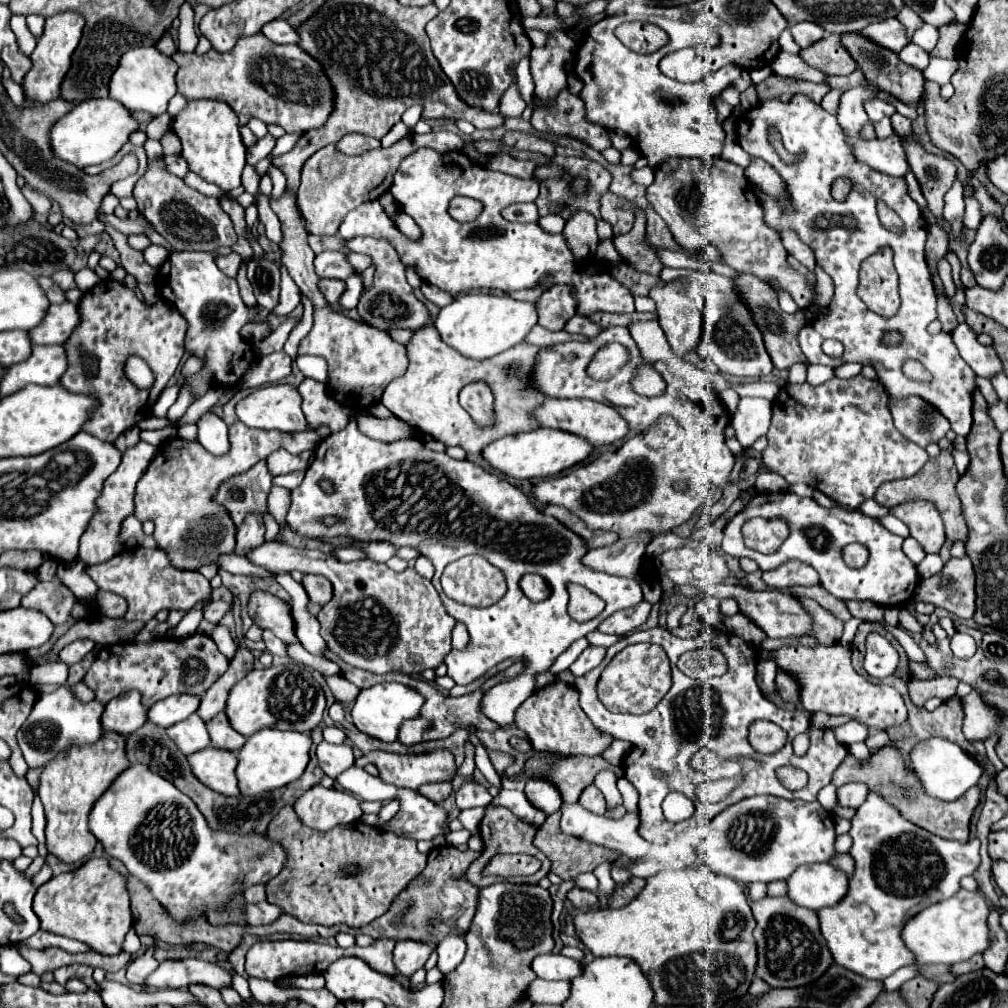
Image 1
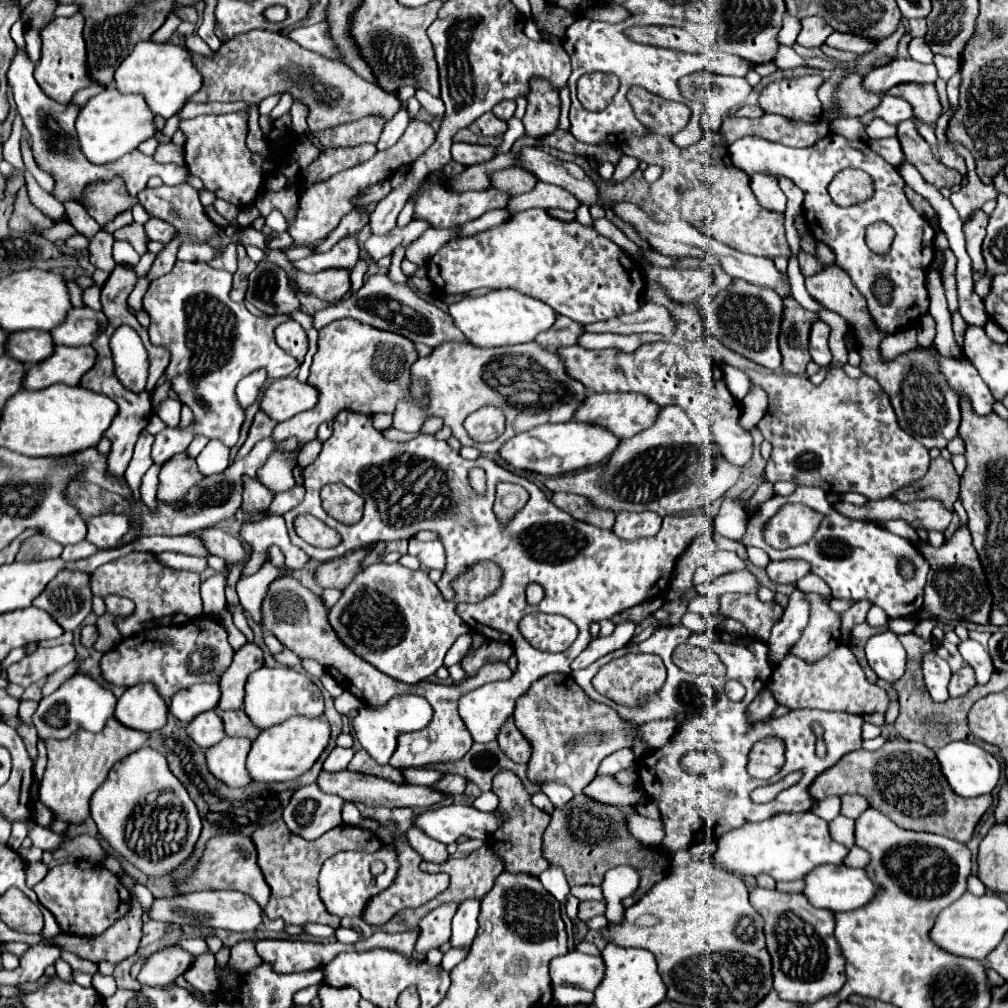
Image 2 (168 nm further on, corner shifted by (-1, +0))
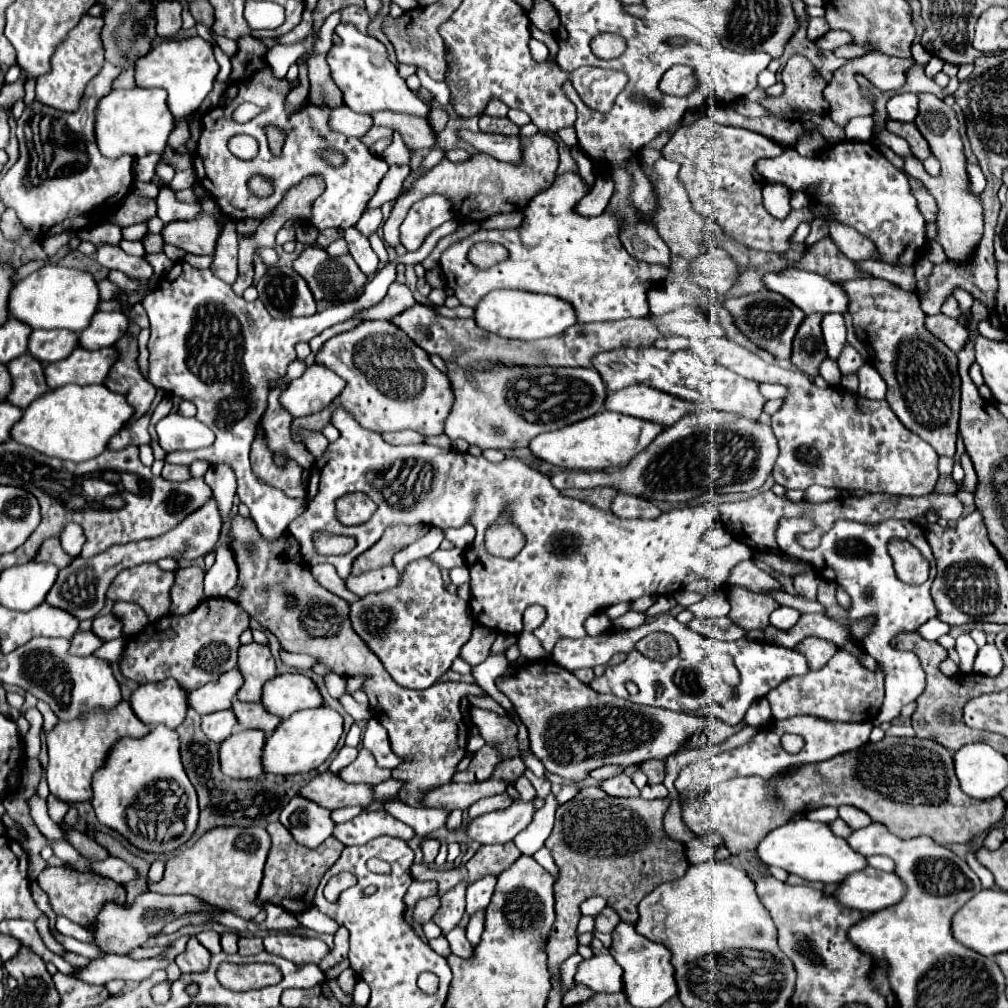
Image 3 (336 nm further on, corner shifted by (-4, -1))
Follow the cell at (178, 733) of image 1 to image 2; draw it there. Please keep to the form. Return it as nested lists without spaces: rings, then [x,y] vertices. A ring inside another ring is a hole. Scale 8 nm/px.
[[[205,711],[199,713],[189,725],[187,725],[187,735],[203,749],[219,743],[225,733],[223,733],[223,721],[215,711]]]

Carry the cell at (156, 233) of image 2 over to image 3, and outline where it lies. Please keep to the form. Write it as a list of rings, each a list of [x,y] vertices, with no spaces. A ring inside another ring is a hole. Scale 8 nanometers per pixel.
[[[209,197],[201,204],[202,212],[194,220],[176,220],[164,226],[162,238],[166,244],[182,248],[190,254],[214,254],[219,235],[216,202]]]

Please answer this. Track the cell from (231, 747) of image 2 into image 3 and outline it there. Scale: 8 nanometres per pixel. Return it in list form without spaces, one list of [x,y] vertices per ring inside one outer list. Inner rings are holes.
[[[240,730],[220,744],[222,774],[238,780],[258,778],[262,774],[260,754],[266,734],[260,730]]]

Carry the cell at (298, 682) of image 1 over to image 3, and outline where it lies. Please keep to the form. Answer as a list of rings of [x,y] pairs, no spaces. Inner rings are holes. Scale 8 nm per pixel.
[[[278,674],[262,688],[264,708],[280,720],[290,718],[304,708],[320,708],[324,704],[316,684],[304,674]]]

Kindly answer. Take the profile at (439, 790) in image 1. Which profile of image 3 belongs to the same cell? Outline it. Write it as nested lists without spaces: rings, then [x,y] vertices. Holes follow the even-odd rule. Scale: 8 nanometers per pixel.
[[[484,746],[482,750],[478,750],[470,762],[470,766],[464,772],[456,772],[452,782],[484,782],[490,778],[494,766],[502,762],[502,758],[498,756],[498,752],[492,746]]]

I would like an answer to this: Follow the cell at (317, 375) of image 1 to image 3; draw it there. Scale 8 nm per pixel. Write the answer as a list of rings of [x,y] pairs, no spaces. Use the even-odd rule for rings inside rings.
[[[453,218],[445,222],[432,231],[423,242],[422,246],[415,252],[407,252],[403,256],[398,256],[394,261],[389,262],[387,266],[378,271],[370,284],[364,286],[364,292],[346,304],[338,304],[338,306],[330,306],[322,312],[316,312],[314,316],[308,318],[284,318],[284,320],[276,320],[272,318],[264,304],[260,300],[256,302],[246,302],[244,298],[236,296],[232,292],[232,286],[226,284],[224,280],[216,278],[212,274],[212,270],[200,270],[190,266],[188,262],[176,262],[172,266],[172,270],[160,280],[160,284],[156,286],[154,292],[150,292],[144,300],[142,306],[150,318],[150,340],[148,340],[148,350],[150,350],[150,360],[148,360],[148,382],[152,382],[152,386],[162,388],[166,392],[172,392],[184,400],[190,400],[196,404],[198,414],[196,418],[200,422],[204,422],[214,434],[216,434],[216,442],[208,448],[202,450],[176,450],[166,454],[166,462],[170,464],[190,464],[196,458],[204,458],[210,464],[214,462],[226,462],[232,466],[234,474],[236,474],[236,482],[238,482],[238,496],[240,500],[250,508],[250,516],[254,518],[258,532],[262,534],[262,538],[266,542],[274,542],[280,538],[280,534],[288,528],[288,524],[302,514],[302,510],[306,508],[306,500],[296,500],[296,498],[288,498],[286,494],[282,494],[276,488],[270,488],[264,482],[258,482],[258,478],[254,478],[252,468],[250,468],[250,444],[256,436],[256,426],[266,410],[266,396],[268,396],[268,380],[274,378],[282,378],[288,370],[288,366],[296,360],[296,342],[300,340],[310,340],[312,336],[320,334],[322,330],[326,330],[332,324],[350,320],[358,310],[372,306],[376,302],[380,302],[387,293],[390,284],[396,279],[396,266],[400,263],[417,264],[422,262],[433,250],[437,242],[447,235],[454,233],[458,228],[458,220]]]

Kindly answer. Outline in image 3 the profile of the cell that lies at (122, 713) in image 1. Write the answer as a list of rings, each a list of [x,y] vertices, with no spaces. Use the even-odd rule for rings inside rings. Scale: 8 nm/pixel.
[[[172,678],[138,686],[128,702],[140,722],[148,726],[164,724],[172,730],[182,724],[188,710],[186,692]]]

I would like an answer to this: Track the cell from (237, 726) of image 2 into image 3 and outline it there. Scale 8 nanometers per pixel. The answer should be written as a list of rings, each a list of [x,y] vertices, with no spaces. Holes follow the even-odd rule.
[[[234,698],[232,710],[234,710],[236,720],[238,720],[238,726],[242,730],[256,728],[256,730],[262,730],[262,732],[270,734],[270,732],[274,732],[274,728],[280,722],[280,718],[274,718],[274,714],[266,712],[260,702],[258,704],[246,704],[246,702],[238,702]]]

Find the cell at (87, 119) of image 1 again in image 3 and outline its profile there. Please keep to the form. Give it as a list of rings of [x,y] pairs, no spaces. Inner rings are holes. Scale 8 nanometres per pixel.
[[[158,88],[112,90],[96,106],[96,144],[100,154],[106,158],[120,158],[124,154],[140,158],[150,152],[162,154],[172,126],[174,118],[166,106],[166,92]]]

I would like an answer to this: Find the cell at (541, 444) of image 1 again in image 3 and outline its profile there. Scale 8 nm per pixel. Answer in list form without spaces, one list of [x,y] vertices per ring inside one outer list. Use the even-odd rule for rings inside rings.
[[[598,412],[592,418],[568,424],[564,428],[538,434],[528,446],[532,454],[562,470],[604,470],[624,466],[634,454],[644,450],[664,428],[646,420],[630,418],[618,412]]]

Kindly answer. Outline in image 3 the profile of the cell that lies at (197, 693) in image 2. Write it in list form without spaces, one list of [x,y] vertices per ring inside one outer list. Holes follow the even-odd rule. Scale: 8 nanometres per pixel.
[[[230,670],[222,674],[216,682],[208,682],[192,692],[188,692],[188,706],[192,710],[198,710],[200,716],[212,714],[218,710],[228,710],[234,694],[242,686],[242,676],[238,670]]]

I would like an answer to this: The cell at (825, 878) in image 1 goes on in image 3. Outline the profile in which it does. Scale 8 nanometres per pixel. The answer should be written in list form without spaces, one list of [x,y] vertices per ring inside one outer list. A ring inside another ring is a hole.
[[[864,868],[844,878],[832,896],[852,910],[872,914],[898,902],[904,892],[906,888],[898,876],[874,868]]]

